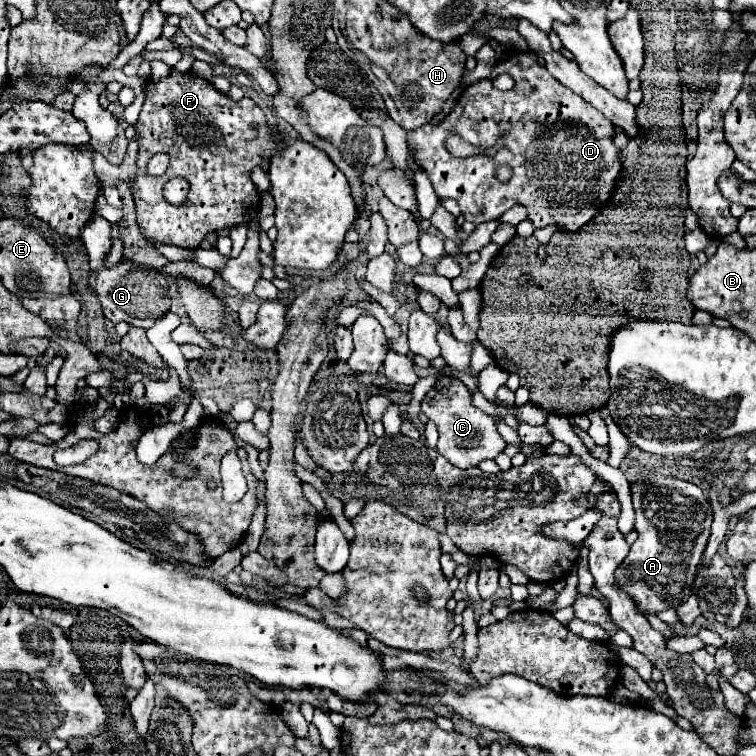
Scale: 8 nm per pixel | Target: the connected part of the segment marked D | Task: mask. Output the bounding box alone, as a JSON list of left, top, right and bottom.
[407,52,623,232]

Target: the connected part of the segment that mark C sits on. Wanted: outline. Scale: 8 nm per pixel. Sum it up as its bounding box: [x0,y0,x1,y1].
[421,378,507,470]

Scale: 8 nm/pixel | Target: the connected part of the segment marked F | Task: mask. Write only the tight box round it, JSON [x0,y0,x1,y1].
[133,72,275,248]

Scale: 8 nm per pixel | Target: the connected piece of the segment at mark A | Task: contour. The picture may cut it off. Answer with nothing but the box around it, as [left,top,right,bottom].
[615,472,713,612]

